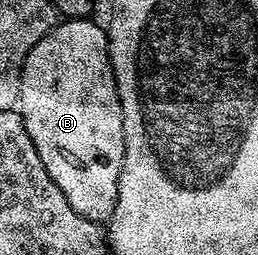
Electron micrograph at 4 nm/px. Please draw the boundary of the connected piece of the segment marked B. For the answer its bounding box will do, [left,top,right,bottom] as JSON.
[18,19,124,222]

